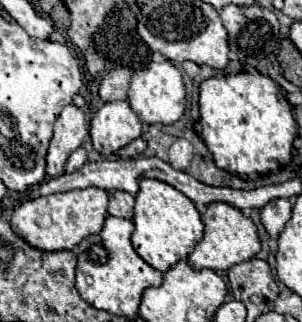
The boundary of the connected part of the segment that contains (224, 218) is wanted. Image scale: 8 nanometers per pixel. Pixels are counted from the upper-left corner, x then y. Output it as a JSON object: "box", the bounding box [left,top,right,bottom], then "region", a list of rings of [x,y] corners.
{"box":[187,203,261,271],"region":[[[211,203],[203,215],[203,225],[205,225],[205,237],[187,259],[187,263],[195,271],[201,271],[201,269],[227,271],[237,263],[253,259],[261,249],[255,223],[229,203]]]}

